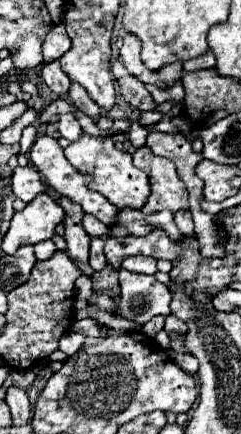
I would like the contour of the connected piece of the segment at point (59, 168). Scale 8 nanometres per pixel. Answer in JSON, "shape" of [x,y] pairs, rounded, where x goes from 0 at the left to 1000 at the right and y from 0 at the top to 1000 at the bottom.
{"shape":[[[195,311],[154,316],[145,329],[137,329],[137,339],[129,339],[129,348],[120,348],[120,366],[129,366],[129,380],[137,380],[154,394],[170,394],[187,422],[195,422],[220,440],[237,440],[245,449],[261,449],[261,454],[328,468],[353,491],[378,491],[378,495],[394,495],[411,509],[427,509],[436,518],[452,518],[452,505],[469,505],[469,486],[485,486],[485,477],[469,477],[419,445],[369,435],[361,422],[369,422],[378,408],[328,399],[328,394],[278,371],[278,362],[261,357],[261,343],[253,343],[253,334],[237,329],[237,320],[195,316]]]}

